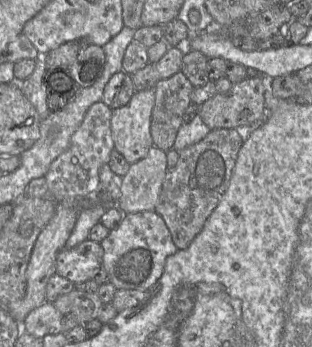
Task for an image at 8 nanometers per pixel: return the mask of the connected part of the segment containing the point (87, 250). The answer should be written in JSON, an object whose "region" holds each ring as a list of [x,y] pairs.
{"region":[[[85,240],[71,249],[64,248],[56,258],[56,274],[73,284],[92,280],[103,263],[103,248],[92,240]]]}

